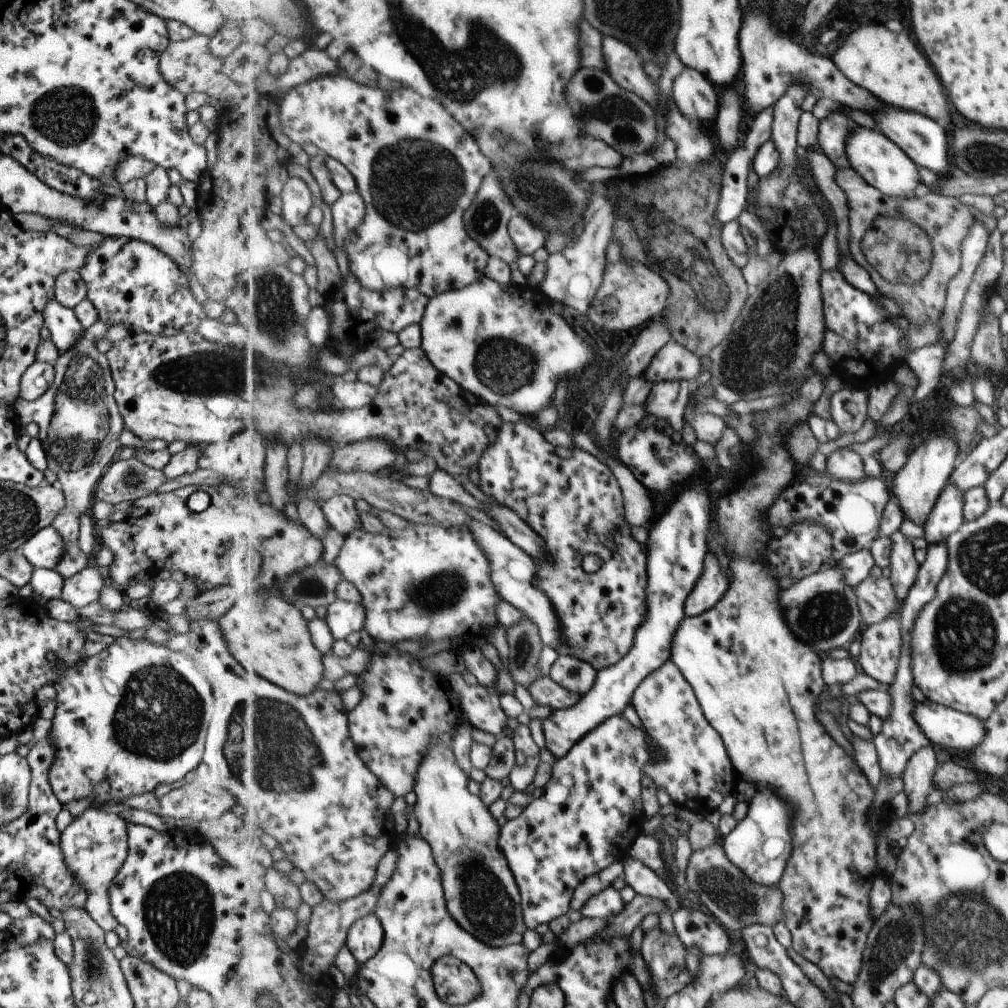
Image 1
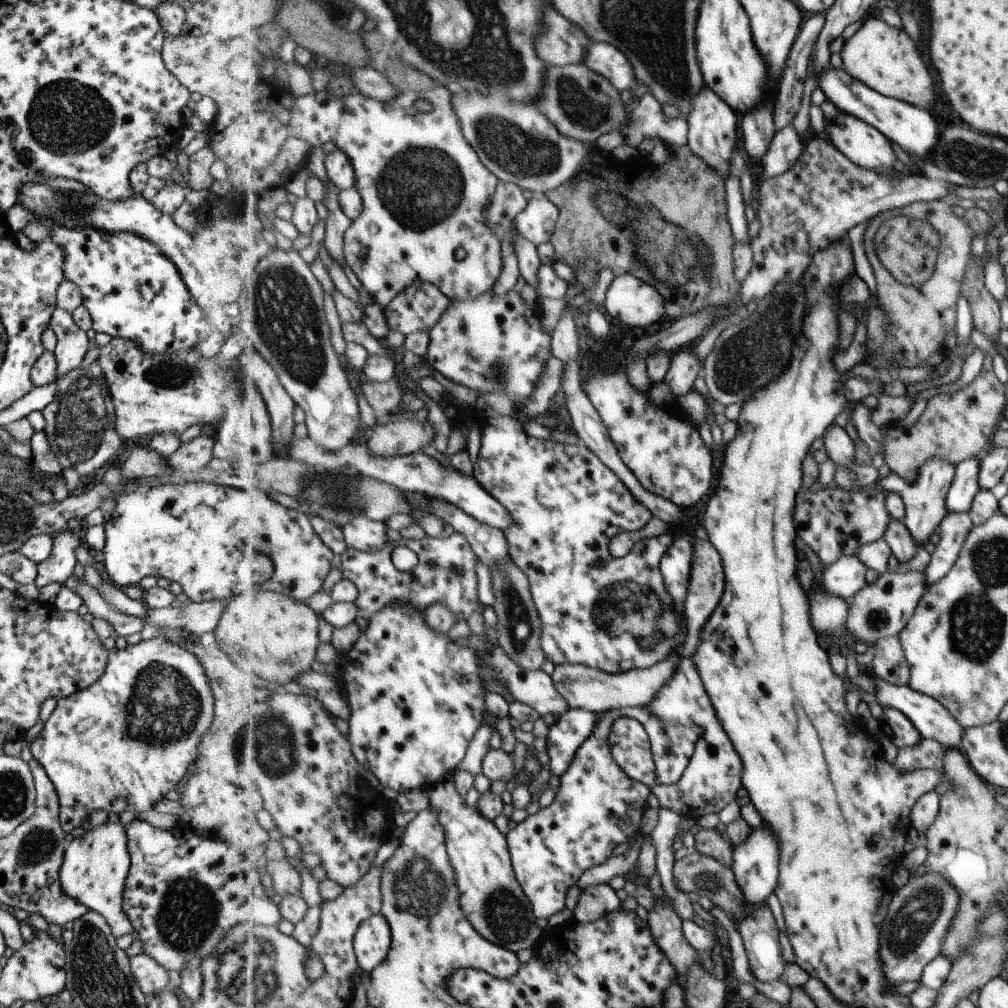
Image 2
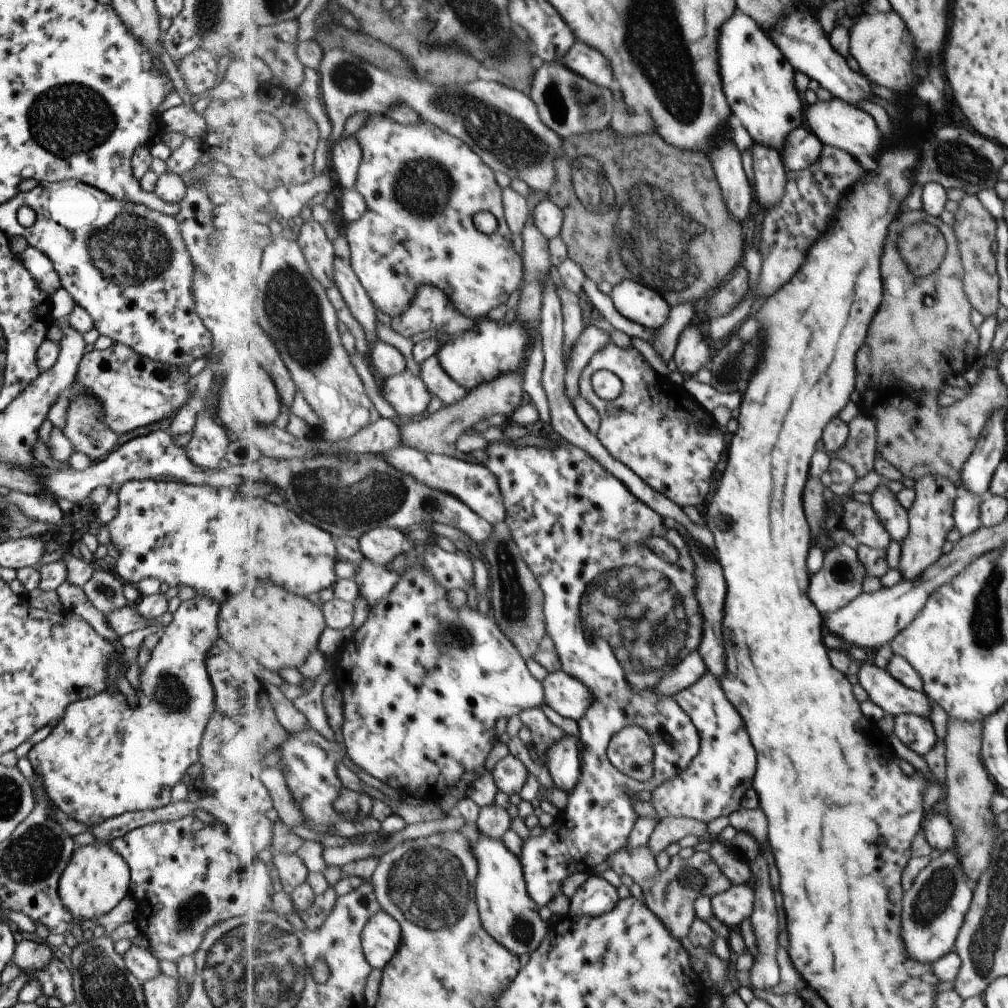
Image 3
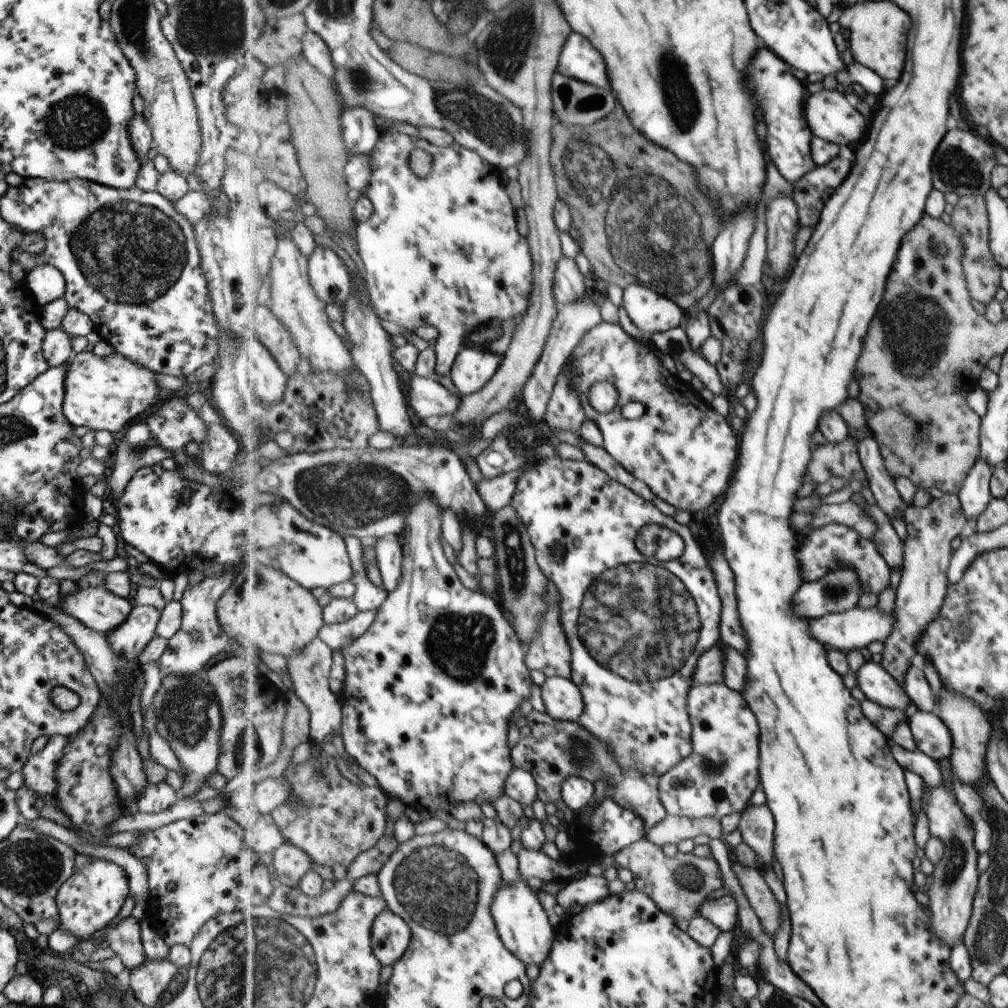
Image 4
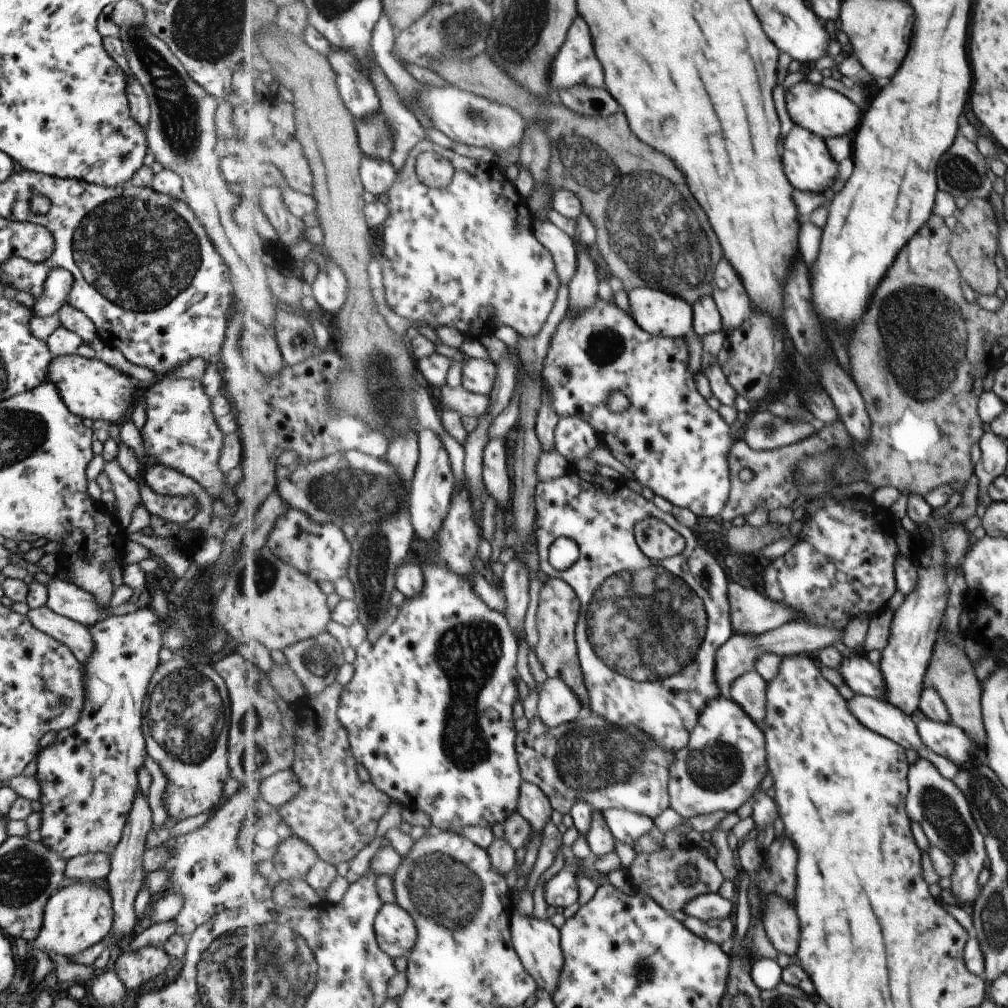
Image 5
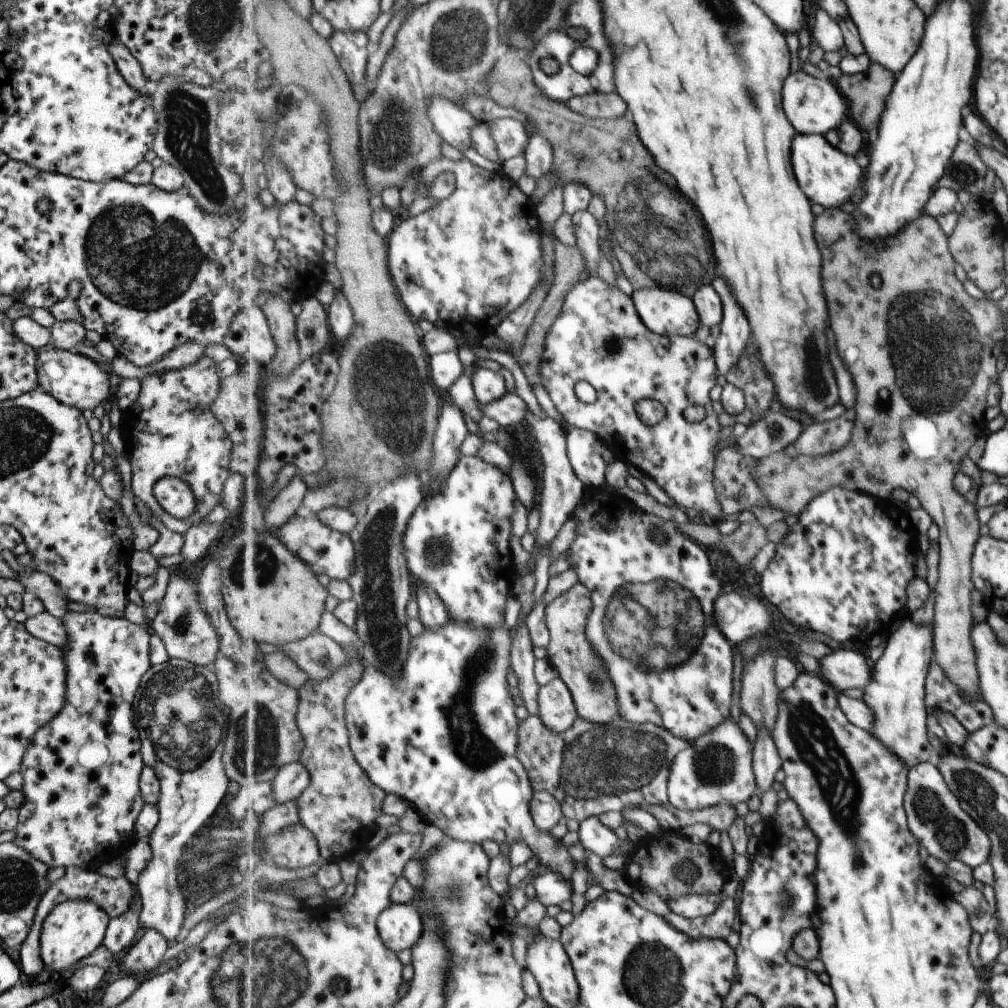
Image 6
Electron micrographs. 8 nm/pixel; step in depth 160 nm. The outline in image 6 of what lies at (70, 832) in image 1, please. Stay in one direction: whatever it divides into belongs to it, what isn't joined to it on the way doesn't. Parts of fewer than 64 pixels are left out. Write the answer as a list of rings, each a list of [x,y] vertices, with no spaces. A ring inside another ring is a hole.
[[[63,901],[61,904],[55,905],[44,918],[41,923],[40,937],[38,949],[40,959],[44,968],[51,972],[58,972],[63,978],[70,972],[71,966],[83,957],[91,954],[99,945],[102,944],[104,930],[106,929],[109,917],[103,910],[91,901]]]

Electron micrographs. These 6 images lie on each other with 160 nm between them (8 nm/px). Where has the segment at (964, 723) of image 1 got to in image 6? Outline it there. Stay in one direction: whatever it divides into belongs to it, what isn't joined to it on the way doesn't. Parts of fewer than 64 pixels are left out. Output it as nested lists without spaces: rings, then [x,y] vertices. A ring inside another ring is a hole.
[[[834,649],[830,655],[819,661],[819,666],[818,674],[839,692],[847,688],[864,690],[873,681],[873,665],[867,655],[859,650]]]

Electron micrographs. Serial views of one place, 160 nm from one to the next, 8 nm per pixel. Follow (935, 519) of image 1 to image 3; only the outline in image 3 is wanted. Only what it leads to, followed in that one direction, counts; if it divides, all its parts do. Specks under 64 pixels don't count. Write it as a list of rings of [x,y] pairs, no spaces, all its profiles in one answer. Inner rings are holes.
[[[1005,409],[993,410],[976,447],[961,468],[961,487],[973,496],[983,497],[988,493],[987,488],[997,464],[1006,458],[1007,434],[1003,426],[1006,414]]]

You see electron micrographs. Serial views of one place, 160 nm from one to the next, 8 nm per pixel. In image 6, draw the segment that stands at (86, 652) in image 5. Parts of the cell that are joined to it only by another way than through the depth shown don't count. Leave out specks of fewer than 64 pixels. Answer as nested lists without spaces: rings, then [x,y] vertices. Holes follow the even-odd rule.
[[[42,611],[40,614],[27,617],[23,626],[31,636],[57,648],[61,648],[67,642],[67,634],[61,620],[51,616],[49,612]]]

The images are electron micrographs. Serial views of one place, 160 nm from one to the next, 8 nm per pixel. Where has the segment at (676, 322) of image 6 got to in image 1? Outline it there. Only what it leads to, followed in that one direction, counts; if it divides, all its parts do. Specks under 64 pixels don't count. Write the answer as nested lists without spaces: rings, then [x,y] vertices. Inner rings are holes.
[[[620,257],[617,262],[607,264],[603,284],[589,308],[589,318],[595,324],[605,324],[609,330],[631,330],[661,317],[671,302],[671,286],[660,272],[649,268],[641,260]]]

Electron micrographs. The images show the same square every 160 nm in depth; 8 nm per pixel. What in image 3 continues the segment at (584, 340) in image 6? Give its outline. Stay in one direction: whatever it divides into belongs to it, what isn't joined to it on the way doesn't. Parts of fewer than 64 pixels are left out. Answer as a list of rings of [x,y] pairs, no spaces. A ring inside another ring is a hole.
[[[611,341],[585,366],[579,390],[581,396],[601,414],[602,424],[597,436],[614,458],[621,460],[649,487],[665,494],[681,508],[705,502],[711,492],[715,468],[727,450],[727,438],[709,412],[702,408],[691,410],[697,409],[693,406],[697,402],[683,386],[674,385],[657,374],[637,348],[623,348]],[[599,370],[610,371],[622,382],[622,393],[612,402],[601,400],[590,384],[590,375]],[[608,407],[615,408],[617,413],[609,414]]]

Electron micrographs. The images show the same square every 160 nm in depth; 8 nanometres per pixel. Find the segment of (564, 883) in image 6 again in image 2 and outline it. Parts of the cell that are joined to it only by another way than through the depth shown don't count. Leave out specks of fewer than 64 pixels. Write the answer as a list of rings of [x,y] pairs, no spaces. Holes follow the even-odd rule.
[[[609,884],[589,886],[580,894],[578,905],[573,910],[574,918],[581,923],[591,923],[619,910],[622,902],[620,893]]]

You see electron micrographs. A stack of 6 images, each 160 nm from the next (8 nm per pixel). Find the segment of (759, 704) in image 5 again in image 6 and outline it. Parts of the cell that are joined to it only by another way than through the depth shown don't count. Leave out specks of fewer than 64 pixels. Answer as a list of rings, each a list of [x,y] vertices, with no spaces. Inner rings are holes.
[[[759,729],[754,744],[753,763],[759,795],[762,792],[767,792],[775,784],[777,773],[783,770],[782,764],[783,759],[772,734],[766,729]]]

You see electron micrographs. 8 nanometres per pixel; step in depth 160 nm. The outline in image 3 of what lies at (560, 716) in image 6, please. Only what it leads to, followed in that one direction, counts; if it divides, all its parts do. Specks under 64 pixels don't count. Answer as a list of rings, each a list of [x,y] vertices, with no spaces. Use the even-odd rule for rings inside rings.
[[[559,670],[543,680],[546,704],[565,718],[578,722],[593,706],[595,696],[585,681]]]

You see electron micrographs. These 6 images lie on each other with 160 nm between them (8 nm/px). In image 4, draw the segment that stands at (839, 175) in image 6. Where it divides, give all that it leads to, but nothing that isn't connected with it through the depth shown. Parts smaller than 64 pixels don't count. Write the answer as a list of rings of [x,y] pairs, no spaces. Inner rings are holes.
[[[761,48],[761,54],[757,54],[757,66],[753,66],[753,90],[757,90],[757,102],[761,102],[769,124],[769,156],[775,160],[777,168],[787,180],[797,182],[807,177],[818,164],[812,155],[815,134],[804,115],[803,104],[808,97],[805,82],[792,74],[785,74],[787,70],[791,70],[791,66],[775,56],[775,52],[771,52],[769,48]]]

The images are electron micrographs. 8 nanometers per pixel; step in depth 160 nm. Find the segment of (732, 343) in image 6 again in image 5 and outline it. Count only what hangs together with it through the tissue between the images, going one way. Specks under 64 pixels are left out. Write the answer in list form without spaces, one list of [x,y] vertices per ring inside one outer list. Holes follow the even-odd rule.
[[[721,260],[721,266],[715,267],[712,287],[712,295],[725,326],[724,331],[739,329],[753,314],[753,308],[743,282],[735,268],[729,264],[729,260]]]

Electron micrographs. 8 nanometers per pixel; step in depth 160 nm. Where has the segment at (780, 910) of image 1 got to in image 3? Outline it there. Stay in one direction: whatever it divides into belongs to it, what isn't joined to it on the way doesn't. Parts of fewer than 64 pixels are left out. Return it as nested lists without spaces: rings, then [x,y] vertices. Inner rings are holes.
[[[649,846],[635,848],[635,850],[629,850],[625,847],[613,854],[608,859],[608,864],[617,875],[627,875],[639,885],[649,910],[663,922],[663,926],[667,926],[671,936],[677,938],[679,942],[685,936],[685,898],[687,898],[687,908],[693,910],[699,894],[712,899],[729,891],[729,888],[733,886],[731,880],[725,876],[708,852],[696,852],[689,859],[675,855],[672,857],[669,868],[662,873],[657,866],[653,852],[649,850]]]

